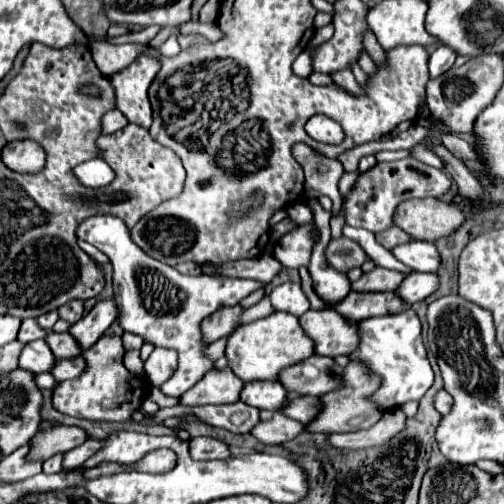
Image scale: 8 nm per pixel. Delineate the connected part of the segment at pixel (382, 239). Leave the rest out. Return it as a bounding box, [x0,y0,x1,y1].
[377,227,411,251]

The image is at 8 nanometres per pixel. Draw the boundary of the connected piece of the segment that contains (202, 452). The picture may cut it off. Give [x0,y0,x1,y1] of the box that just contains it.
[189,437,229,461]

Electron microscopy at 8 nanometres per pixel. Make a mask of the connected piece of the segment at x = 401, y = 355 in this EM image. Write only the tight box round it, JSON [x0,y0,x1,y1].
[351,307,433,409]

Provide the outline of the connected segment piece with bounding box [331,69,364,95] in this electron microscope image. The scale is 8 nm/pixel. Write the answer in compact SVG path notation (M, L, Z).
M343 69L337 71L331 75L333 82L342 88L346 89L350 93L355 95L363 95L364 90L357 83L352 71L350 69Z

